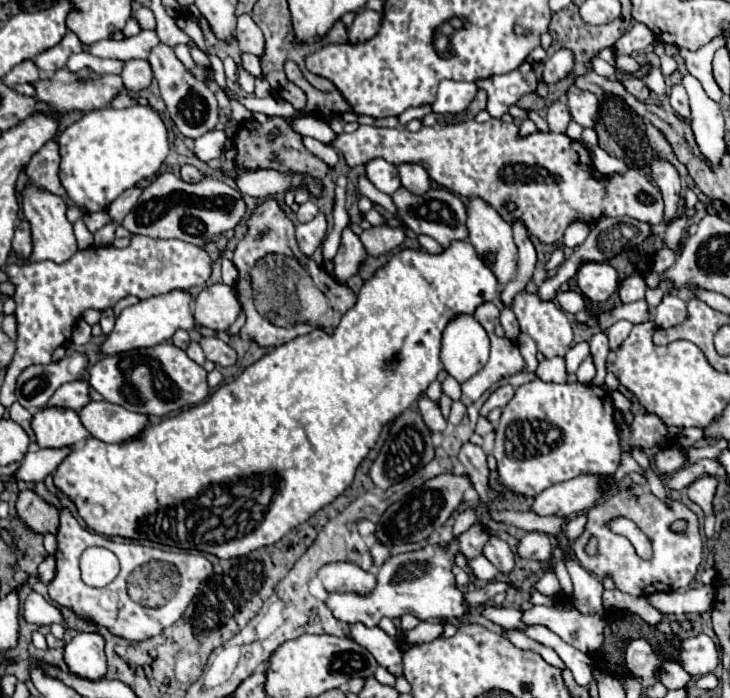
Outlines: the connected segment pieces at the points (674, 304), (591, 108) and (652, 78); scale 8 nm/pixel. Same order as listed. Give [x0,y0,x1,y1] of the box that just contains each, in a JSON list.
[[653,294,687,328],[567,90,599,128],[645,68,665,94]]

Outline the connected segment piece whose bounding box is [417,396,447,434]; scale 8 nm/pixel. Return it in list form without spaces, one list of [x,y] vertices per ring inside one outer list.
[[[421,396],[417,404],[419,404],[419,414],[423,416],[423,422],[427,424],[427,428],[429,428],[433,434],[443,432],[445,426],[447,426],[447,422],[445,422],[445,418],[441,416],[439,406],[437,406],[435,402],[431,402],[427,396]]]

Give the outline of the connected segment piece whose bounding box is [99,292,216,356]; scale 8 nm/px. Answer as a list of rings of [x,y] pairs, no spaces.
[[[167,292],[161,296],[153,296],[147,300],[141,300],[135,306],[125,308],[117,320],[115,320],[115,328],[111,330],[111,334],[105,336],[105,340],[101,342],[99,350],[103,356],[107,354],[121,354],[127,350],[139,350],[139,348],[151,348],[157,346],[161,342],[171,340],[173,332],[185,328],[185,330],[196,330],[201,332],[202,336],[212,336],[216,332],[209,328],[200,327],[193,320],[191,314],[191,296],[187,292]]]

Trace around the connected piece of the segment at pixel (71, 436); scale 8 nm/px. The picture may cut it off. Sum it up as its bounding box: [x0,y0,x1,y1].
[31,406,89,448]

